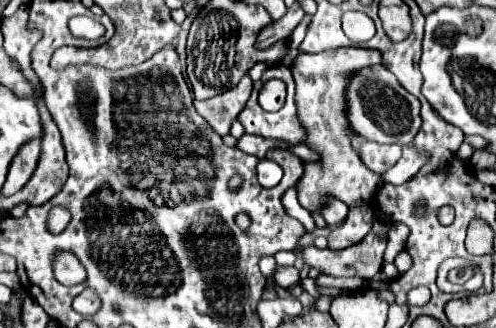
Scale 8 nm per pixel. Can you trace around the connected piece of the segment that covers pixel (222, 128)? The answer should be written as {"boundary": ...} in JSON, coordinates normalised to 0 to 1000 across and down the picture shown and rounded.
{"boundary":[[[494,229],[482,259],[474,259],[470,271],[462,271],[450,290],[425,296],[417,308],[389,308],[397,345],[442,405],[442,412],[458,412],[466,369],[474,369],[474,357],[482,351],[482,338],[494,326],[502,290],[510,271],[510,247],[502,229]]]}

